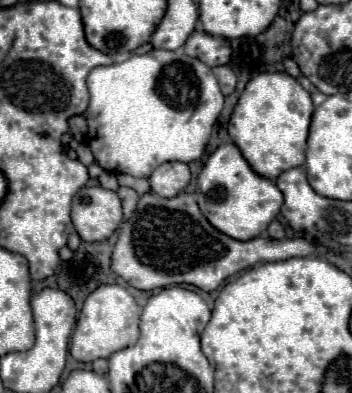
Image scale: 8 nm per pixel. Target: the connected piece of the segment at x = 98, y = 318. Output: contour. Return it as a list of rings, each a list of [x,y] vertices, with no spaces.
[[[106,284],[96,288],[86,300],[78,316],[76,330],[72,334],[70,354],[80,362],[94,362],[98,358],[108,358],[110,354],[136,344],[138,340],[138,320],[142,308],[136,304],[132,294],[120,284]]]

